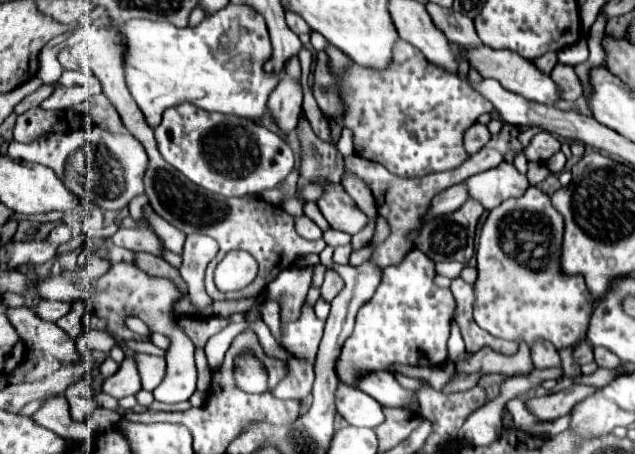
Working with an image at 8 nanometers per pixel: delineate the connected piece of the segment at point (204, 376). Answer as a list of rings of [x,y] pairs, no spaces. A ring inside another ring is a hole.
[[[203,348],[195,350],[195,364],[197,364],[197,390],[205,392],[209,388],[209,380],[211,380],[211,368],[207,364],[205,352]]]

